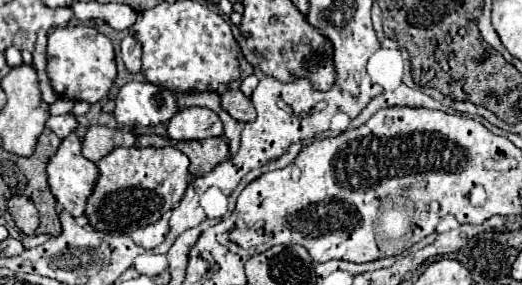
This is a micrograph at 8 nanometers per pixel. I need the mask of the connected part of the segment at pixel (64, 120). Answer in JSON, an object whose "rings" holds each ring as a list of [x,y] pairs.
{"rings":[[[73,114],[49,116],[47,128],[51,128],[59,138],[65,138],[67,134],[71,134],[71,132],[77,128],[77,122],[75,122],[75,116],[73,116]]]}

